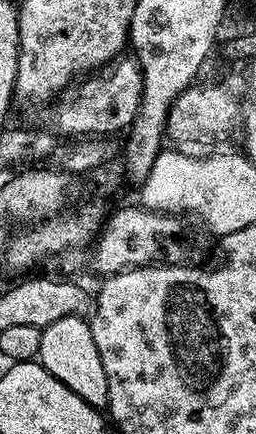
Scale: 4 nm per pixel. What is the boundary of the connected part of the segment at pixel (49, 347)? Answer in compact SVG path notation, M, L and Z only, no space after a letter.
M84 316L55 319L55 323L41 330L41 342L36 360L40 361L47 371L51 371L55 379L71 387L71 391L75 391L79 399L100 410L108 406L109 392L107 391L107 375L103 371L103 359L99 359L99 347L95 347L89 321Z

